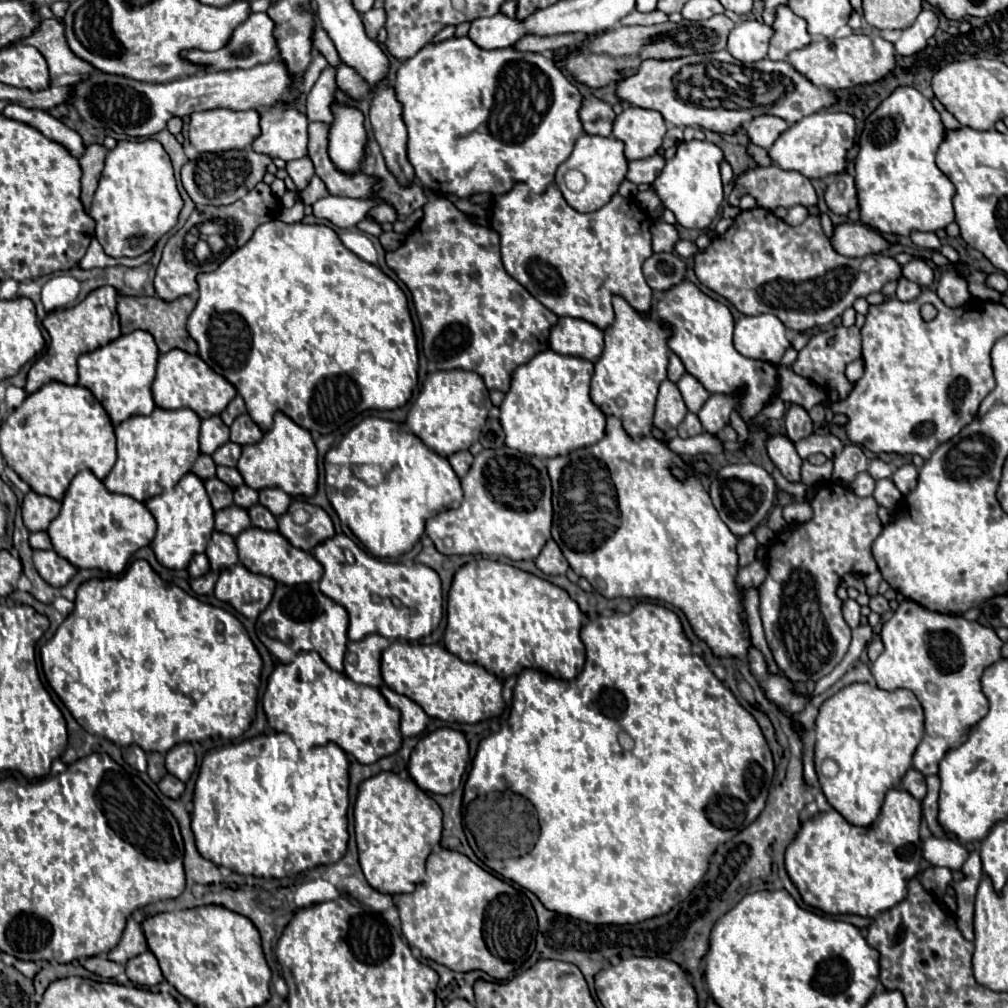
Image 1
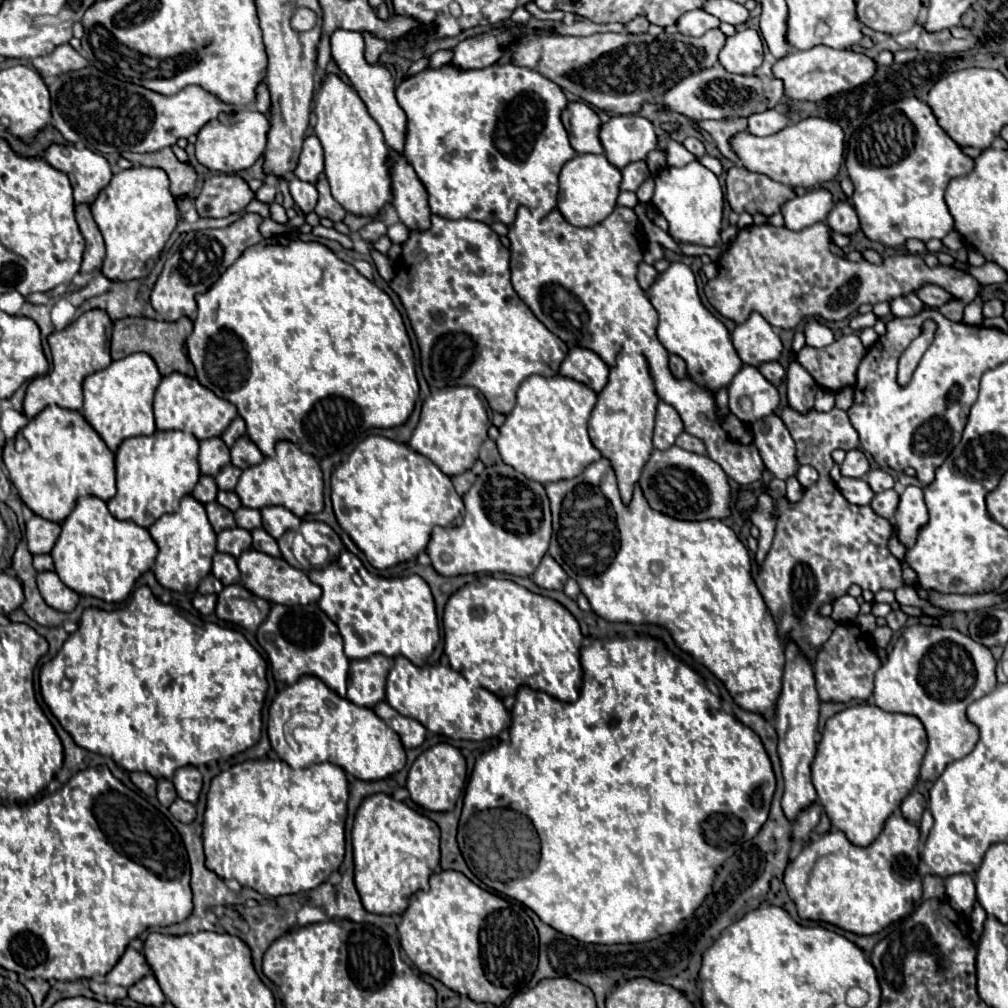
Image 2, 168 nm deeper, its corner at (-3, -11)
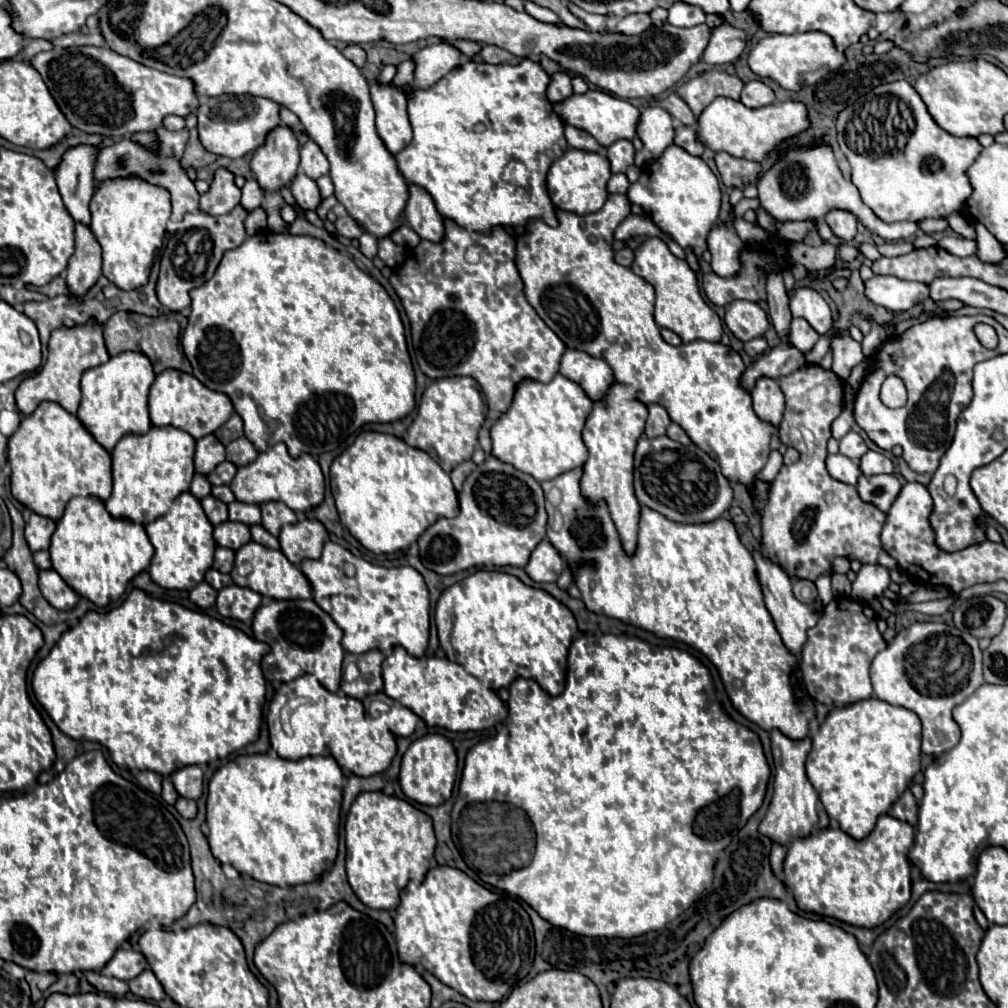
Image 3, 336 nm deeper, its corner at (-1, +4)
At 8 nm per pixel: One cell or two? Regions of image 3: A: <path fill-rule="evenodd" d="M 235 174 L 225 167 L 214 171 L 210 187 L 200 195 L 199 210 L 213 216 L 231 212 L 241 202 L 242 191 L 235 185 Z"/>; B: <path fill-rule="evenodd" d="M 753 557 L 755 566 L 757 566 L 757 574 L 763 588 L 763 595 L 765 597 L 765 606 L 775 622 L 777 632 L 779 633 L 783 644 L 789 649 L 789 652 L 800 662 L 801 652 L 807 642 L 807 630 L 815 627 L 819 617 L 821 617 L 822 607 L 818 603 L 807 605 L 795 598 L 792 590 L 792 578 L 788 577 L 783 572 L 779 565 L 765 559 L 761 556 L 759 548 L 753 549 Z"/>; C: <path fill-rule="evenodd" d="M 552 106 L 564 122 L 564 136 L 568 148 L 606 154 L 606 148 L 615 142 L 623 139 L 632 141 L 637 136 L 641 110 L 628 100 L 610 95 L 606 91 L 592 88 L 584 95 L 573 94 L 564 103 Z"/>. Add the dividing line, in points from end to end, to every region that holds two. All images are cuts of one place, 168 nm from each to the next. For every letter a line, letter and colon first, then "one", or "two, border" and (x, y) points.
A: one
B: one
C: two, border (564, 123), (568, 122), (586, 130), (602, 146), (606, 147)

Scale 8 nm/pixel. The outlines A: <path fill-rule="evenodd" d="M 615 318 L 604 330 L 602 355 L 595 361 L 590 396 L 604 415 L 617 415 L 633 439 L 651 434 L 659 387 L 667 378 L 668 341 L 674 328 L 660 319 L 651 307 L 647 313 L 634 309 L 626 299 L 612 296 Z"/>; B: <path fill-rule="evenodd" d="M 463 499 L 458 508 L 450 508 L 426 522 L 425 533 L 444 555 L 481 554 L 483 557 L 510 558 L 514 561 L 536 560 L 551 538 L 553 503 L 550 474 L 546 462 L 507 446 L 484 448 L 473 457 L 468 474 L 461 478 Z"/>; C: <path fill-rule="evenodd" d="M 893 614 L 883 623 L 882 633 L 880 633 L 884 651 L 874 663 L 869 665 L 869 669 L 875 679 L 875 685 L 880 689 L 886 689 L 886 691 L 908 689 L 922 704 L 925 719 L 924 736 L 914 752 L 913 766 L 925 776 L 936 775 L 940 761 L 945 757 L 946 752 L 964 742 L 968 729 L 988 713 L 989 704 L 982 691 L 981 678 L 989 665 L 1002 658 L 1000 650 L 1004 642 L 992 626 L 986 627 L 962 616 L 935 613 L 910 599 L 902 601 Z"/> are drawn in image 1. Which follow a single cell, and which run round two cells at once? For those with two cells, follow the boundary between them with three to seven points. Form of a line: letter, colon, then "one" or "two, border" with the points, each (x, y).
A: one
B: one
C: one

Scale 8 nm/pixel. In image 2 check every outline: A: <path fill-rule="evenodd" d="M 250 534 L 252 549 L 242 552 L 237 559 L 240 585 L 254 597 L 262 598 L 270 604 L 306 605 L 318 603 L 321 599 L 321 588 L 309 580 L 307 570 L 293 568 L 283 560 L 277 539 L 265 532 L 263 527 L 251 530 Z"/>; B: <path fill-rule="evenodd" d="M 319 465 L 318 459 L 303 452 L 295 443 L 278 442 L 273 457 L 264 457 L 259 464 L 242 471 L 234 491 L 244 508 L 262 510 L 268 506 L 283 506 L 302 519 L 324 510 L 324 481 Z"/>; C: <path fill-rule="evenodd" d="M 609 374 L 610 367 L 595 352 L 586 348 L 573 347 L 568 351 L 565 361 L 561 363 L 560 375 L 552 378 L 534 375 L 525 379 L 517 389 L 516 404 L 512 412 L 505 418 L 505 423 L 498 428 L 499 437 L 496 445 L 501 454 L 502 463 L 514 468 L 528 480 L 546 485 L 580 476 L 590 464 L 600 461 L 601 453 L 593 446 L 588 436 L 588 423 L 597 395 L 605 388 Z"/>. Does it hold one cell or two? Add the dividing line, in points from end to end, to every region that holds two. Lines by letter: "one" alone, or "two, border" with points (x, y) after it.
A: two, border (252, 549), (258, 549), (273, 557), (280, 557)
B: one
C: two, border (560, 375), (581, 381), (596, 395)

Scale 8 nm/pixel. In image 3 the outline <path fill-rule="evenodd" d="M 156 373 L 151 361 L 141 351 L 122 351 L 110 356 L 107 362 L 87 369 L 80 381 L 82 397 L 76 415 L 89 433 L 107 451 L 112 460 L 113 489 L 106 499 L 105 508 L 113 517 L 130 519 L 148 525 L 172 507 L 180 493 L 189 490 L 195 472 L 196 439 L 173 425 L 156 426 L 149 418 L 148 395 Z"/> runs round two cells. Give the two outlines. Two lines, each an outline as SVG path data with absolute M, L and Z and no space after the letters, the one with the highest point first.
M130 350L110 356L107 362L83 373L80 381L82 397L76 415L107 451L112 451L124 435L147 433L152 427L148 395L155 377L149 357L141 351Z
M152 425L147 433L129 433L110 451L113 489L105 508L113 517L148 525L172 507L180 493L189 490L195 472L196 439L173 425Z

